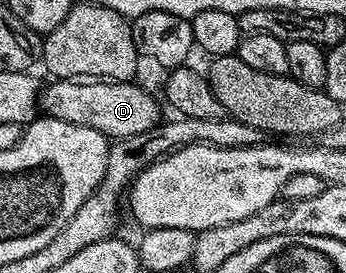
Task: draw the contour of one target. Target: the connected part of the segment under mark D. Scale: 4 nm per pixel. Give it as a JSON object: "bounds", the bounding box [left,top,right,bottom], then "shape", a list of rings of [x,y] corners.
{"bounds":[42,80,160,141],"shape":[[[55,80],[43,92],[42,111],[54,120],[73,122],[73,126],[89,126],[112,141],[127,140],[137,134],[151,132],[160,123],[159,104],[150,91],[135,82],[122,80]]]}

